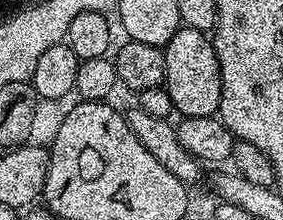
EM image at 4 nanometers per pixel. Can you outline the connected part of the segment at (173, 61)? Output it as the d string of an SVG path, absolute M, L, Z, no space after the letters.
M181 27L163 46L166 59L165 87L172 100L173 110L180 117L215 117L220 111L222 99L222 75L218 67L218 55L212 46L211 36L203 29Z

